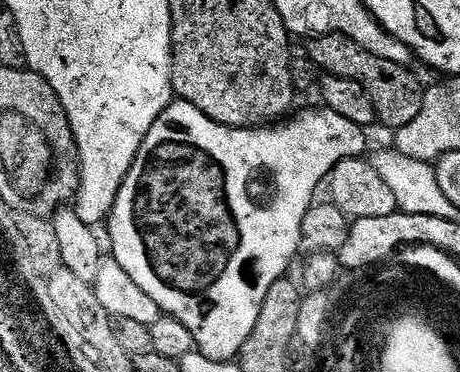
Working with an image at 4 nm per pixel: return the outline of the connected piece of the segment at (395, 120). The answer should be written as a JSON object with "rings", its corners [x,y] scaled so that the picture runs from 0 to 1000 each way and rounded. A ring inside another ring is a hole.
{"rings":[[[711,89],[702,99],[680,99],[665,113],[665,151],[689,169],[704,199],[741,212],[767,212],[767,223],[785,223],[793,245],[802,245],[802,266],[811,266],[811,288],[822,333],[848,352],[865,352],[880,331],[898,331],[915,298],[915,277],[924,228],[911,220],[900,183],[852,169],[846,159],[828,159],[828,148],[811,148],[811,137],[793,137],[785,116],[767,116],[767,105],[748,89]]]}

